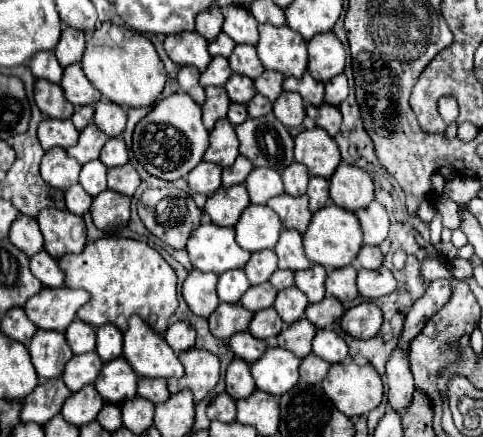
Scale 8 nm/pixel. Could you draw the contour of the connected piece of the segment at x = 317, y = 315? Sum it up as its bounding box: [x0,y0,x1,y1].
[305,296,345,328]

